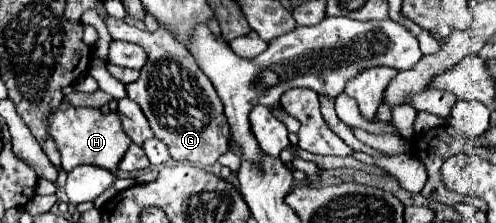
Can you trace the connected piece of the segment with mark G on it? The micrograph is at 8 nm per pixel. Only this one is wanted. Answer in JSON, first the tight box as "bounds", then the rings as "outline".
{"bounds":[105,18,229,166],"outline":[[[115,18],[105,20],[105,24],[113,40],[139,44],[147,52],[147,64],[141,68],[139,80],[125,88],[127,96],[141,106],[155,136],[169,146],[171,158],[203,166],[215,164],[217,158],[229,150],[229,124],[213,84],[199,70],[191,54],[165,30],[147,32]]]}

